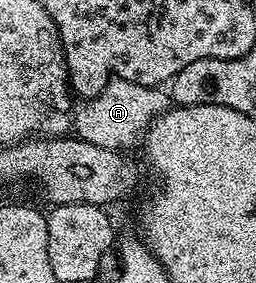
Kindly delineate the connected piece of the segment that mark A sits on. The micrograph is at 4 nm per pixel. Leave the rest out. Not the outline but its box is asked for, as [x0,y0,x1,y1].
[73,77,171,153]

